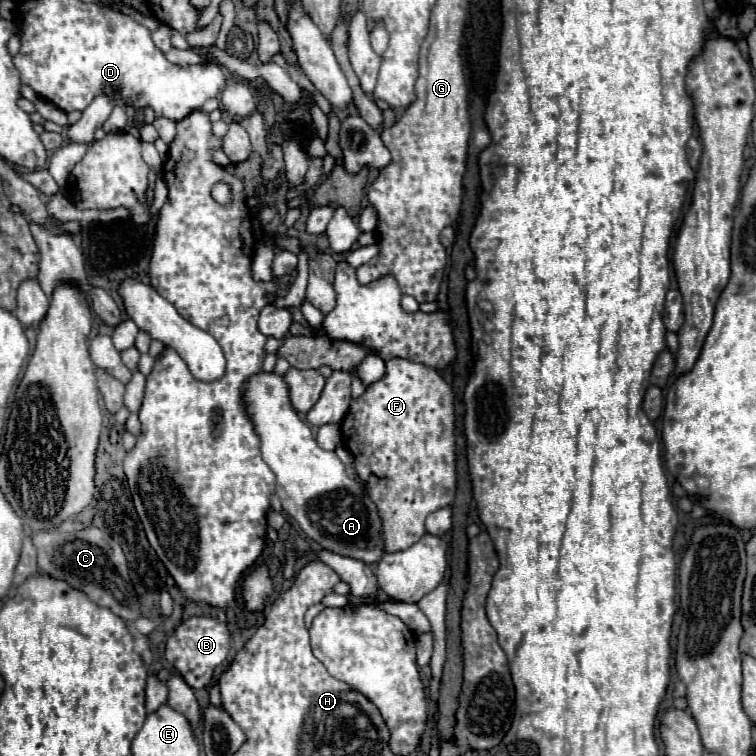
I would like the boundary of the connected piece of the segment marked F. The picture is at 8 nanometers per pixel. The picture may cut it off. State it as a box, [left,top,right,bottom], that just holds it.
[341,359,455,553]

